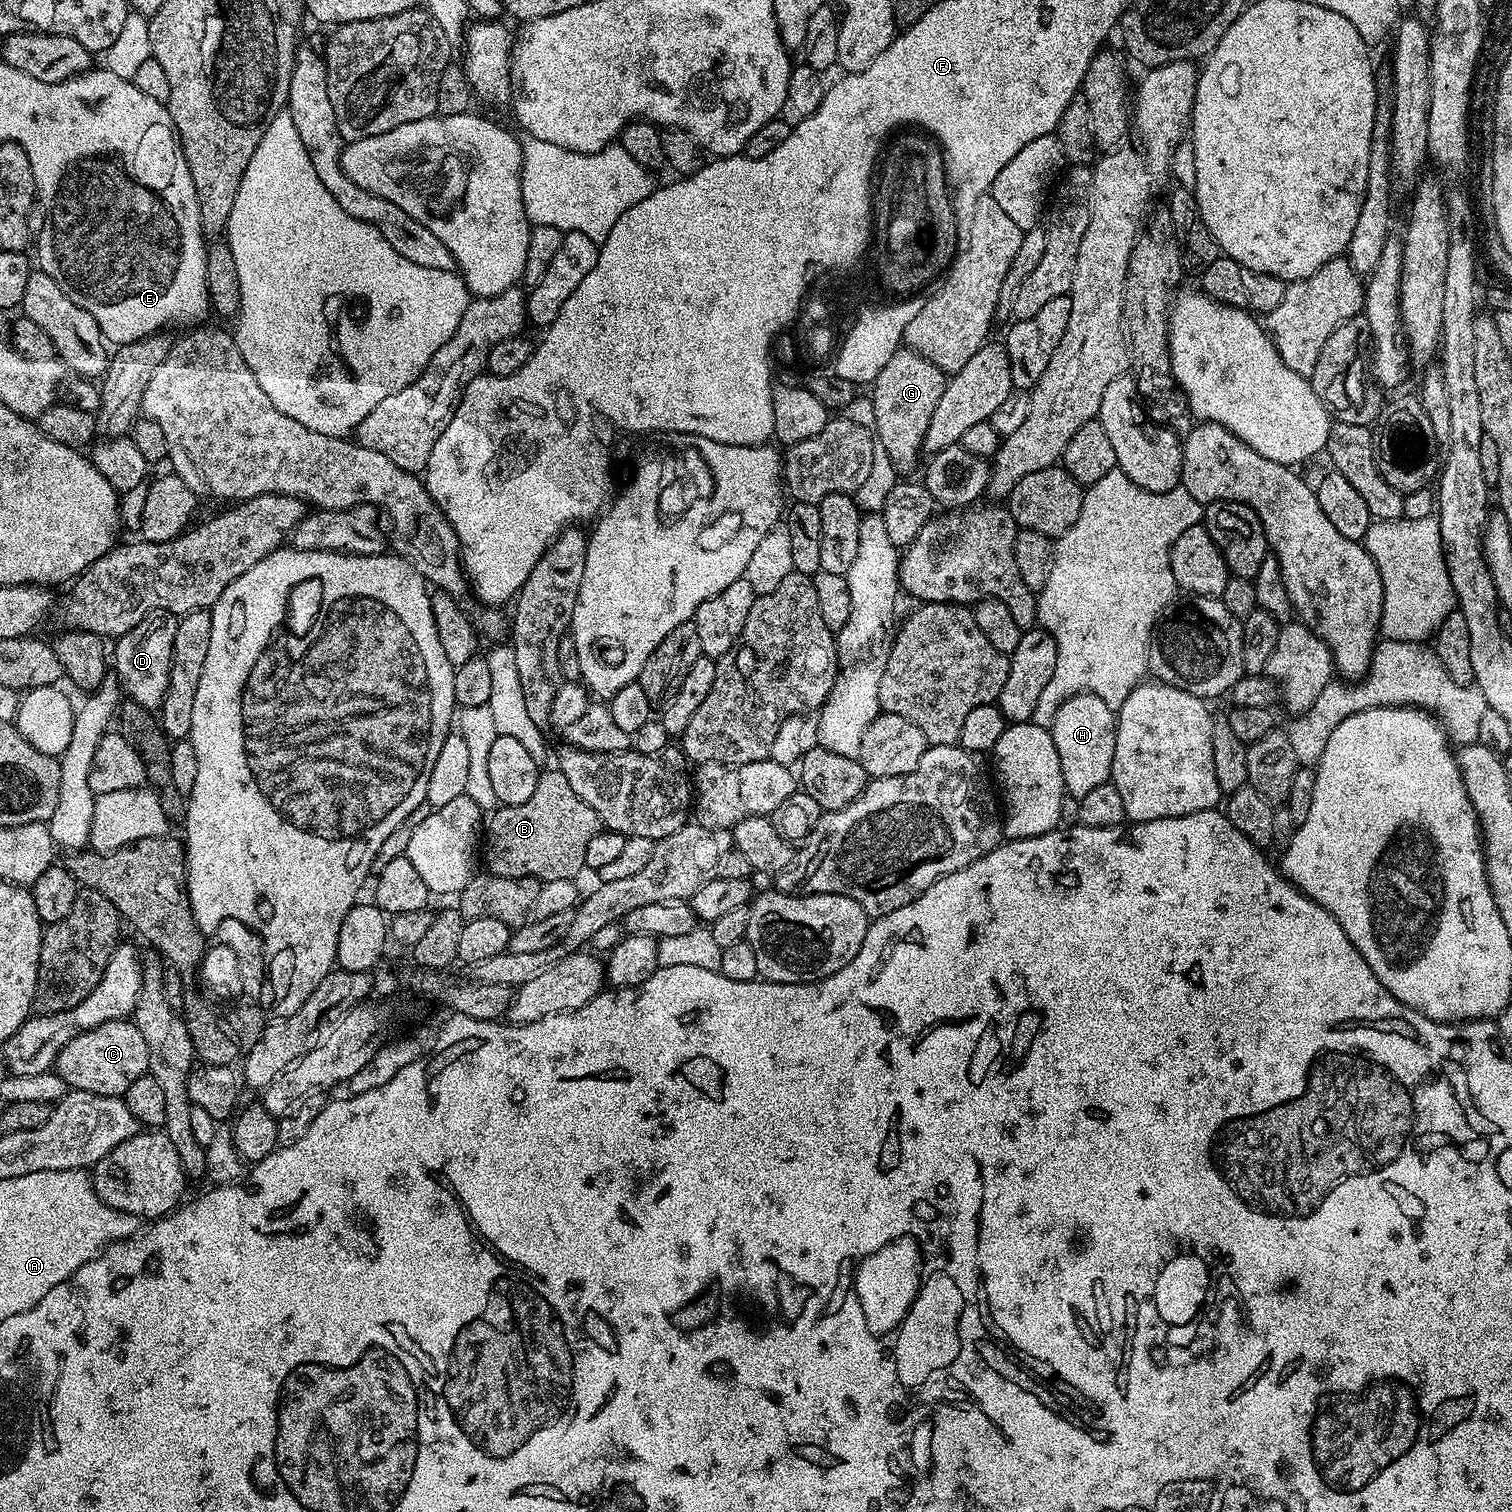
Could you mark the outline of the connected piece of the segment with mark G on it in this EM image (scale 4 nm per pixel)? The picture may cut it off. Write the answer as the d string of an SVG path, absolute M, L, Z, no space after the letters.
M907 346L901 348L882 366L878 378L870 385L870 397L874 406L874 431L878 445L886 450L897 473L912 472L922 460L926 438L926 426L930 426L930 414L942 398L946 374L938 366Z

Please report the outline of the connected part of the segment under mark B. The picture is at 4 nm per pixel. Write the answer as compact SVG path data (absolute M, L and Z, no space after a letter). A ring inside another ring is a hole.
M559 770L541 771L538 778L538 786L534 786L534 794L526 798L518 806L509 804L497 807L487 817L486 831L482 836L482 860L488 863L487 871L494 876L502 878L534 878L541 882L546 880L576 880L579 872L585 871L584 863L586 862L586 845L590 843L590 838L601 831L602 825L600 819L570 790L570 782Z

